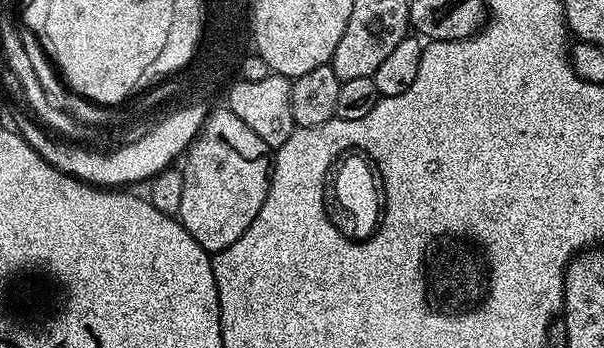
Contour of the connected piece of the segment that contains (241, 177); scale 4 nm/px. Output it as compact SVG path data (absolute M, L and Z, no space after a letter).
M225 106L207 113L203 129L181 160L185 193L177 217L206 252L214 254L233 246L249 230L249 222L257 218L257 210L261 210L271 185L272 163L272 149L237 114Z

